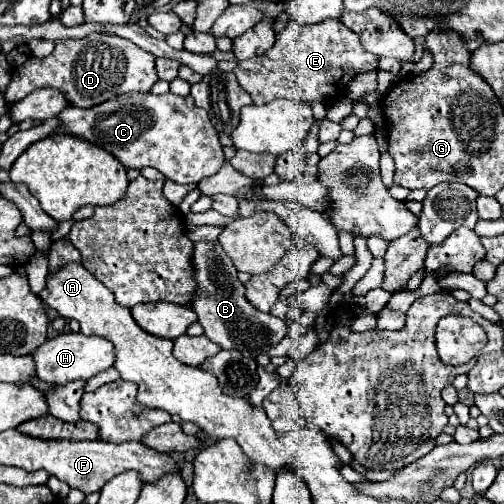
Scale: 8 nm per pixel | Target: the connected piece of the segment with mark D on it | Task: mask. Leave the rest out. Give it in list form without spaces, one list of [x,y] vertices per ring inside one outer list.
[[[88,35],[84,39],[56,41],[54,51],[44,57],[28,57],[12,69],[12,81],[4,93],[8,103],[24,99],[40,87],[58,89],[74,107],[94,107],[120,93],[150,91],[158,81],[152,53],[136,47],[132,41],[116,35]]]

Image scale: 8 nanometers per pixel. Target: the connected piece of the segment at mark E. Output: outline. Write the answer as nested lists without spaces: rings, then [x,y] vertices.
[[[288,21],[286,27],[276,33],[274,47],[260,57],[240,61],[234,75],[256,105],[270,103],[278,97],[324,103],[334,97],[334,93],[343,93],[338,87],[347,87],[356,75],[374,69],[378,69],[378,57],[368,53],[356,33],[342,25],[342,21],[322,21],[316,25],[296,25],[296,21]]]

